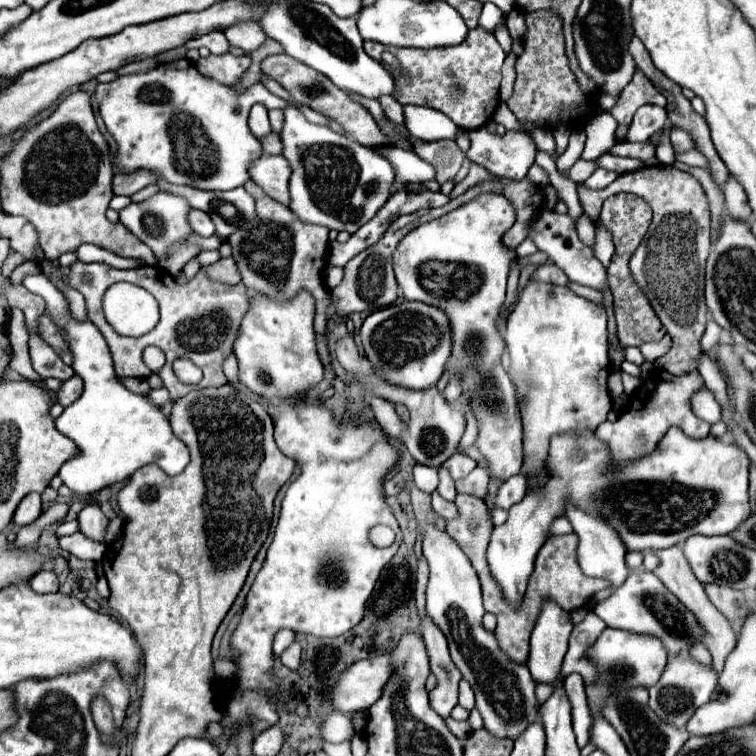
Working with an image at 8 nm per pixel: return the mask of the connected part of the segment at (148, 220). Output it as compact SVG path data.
M159 191L157 195L153 195L143 203L131 203L129 207L125 207L119 213L119 219L133 235L137 235L143 243L147 243L147 247L155 255L155 261L163 263L169 257L171 247L185 241L193 233L191 225L187 223L189 211L191 211L191 205L187 203L187 199L179 195L169 195L167 191Z

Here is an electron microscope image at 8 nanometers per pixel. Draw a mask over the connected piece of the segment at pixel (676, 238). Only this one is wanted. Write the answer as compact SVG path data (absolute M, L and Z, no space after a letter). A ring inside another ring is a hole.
M653 165L641 167L639 171L625 173L617 177L609 187L593 191L583 183L577 183L577 195L583 207L583 213L589 219L597 219L603 201L609 195L629 191L639 193L651 209L653 221L643 237L643 243L637 247L629 261L631 277L649 299L653 311L657 313L659 321L667 329L673 339L673 345L667 355L659 357L655 365L663 367L673 375L685 375L695 369L695 361L701 355L699 339L705 331L707 321L707 307L703 299L705 287L705 259L711 247L709 239L709 205L703 193L701 183L685 171L679 171L671 165ZM675 173L675 175L669 175ZM683 173L683 175L679 175Z

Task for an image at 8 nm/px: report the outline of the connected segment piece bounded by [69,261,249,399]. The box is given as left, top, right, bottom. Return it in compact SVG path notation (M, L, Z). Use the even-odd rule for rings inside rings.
M77 261L69 273L69 285L75 287L85 297L89 319L103 333L103 337L111 349L115 373L121 379L123 377L147 379L151 375L151 369L143 363L141 355L143 355L143 349L147 345L157 345L167 355L167 363L163 365L163 369L157 375L163 379L167 391L171 393L171 399L181 399L183 395L187 395L193 389L193 385L181 387L179 381L175 379L173 369L171 369L171 363L175 357L189 357L195 365L199 365L203 369L203 379L195 385L195 389L219 387L219 385L227 383L221 365L227 359L227 355L233 353L233 343L239 335L239 323L249 307L247 287L243 283L239 283L239 285L215 283L215 281L207 279L205 267L201 267L199 273L191 281L177 283L177 281L173 281L173 277L165 269L157 269L151 265L141 265L141 267L135 267L129 271L119 271L107 263ZM85 277L89 277L89 283L85 283ZM119 281L139 285L139 287L147 289L159 301L161 321L157 323L157 327L151 333L133 339L133 337L123 337L123 335L111 331L111 325L105 321L105 315L103 315L103 293L107 291L107 287L111 287L111 283L119 283Z

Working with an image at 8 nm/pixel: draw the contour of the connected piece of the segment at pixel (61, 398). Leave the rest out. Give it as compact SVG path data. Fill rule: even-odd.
M73 375L71 379L67 379L61 389L57 391L57 403L61 403L63 407L67 407L69 403L73 403L79 395L83 393L83 379L79 379L79 375Z

